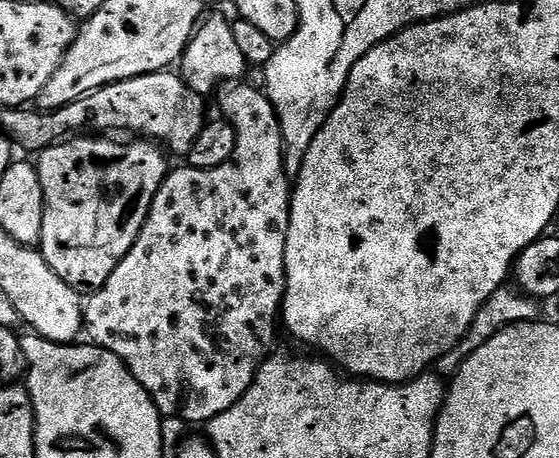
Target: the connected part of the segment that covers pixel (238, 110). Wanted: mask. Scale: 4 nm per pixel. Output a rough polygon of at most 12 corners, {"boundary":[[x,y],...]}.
{"boundary":[[225,82],[217,168],[172,169],[85,302],[164,419],[233,408],[273,353],[292,183]]}

